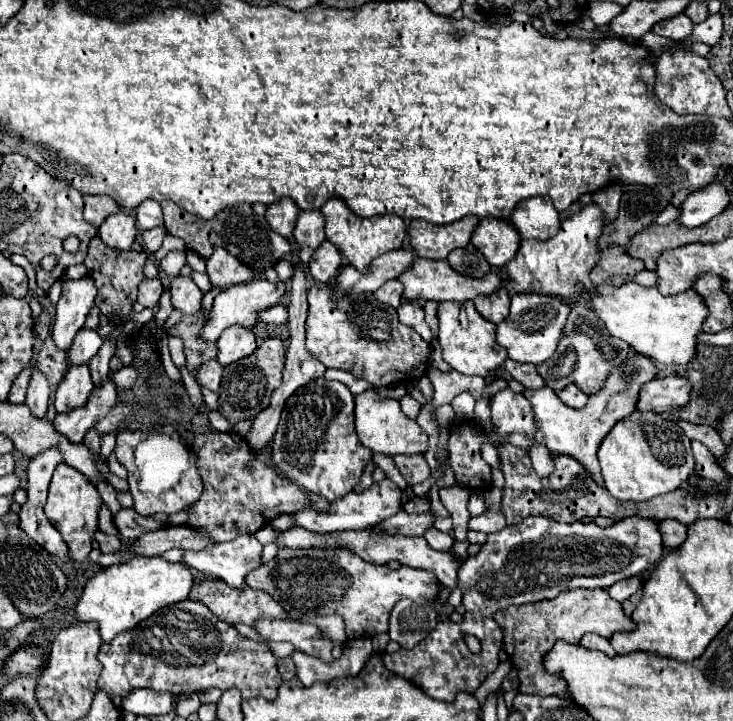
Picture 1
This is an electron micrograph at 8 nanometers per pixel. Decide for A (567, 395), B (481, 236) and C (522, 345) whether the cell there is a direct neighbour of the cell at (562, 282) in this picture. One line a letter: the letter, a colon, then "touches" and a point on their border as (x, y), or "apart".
A: apart
B: touches (515, 253)
C: touches (537, 293)

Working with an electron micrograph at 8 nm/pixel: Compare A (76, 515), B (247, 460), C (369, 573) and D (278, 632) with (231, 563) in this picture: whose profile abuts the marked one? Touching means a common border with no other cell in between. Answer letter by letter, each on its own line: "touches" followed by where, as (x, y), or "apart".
A: apart
B: touches (233, 538)
C: touches (251, 571)
D: apart

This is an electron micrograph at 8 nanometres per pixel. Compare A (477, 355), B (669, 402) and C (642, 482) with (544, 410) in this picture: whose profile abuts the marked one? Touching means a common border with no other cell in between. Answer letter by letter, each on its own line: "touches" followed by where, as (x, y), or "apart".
A: apart
B: touches (639, 392)
C: touches (601, 444)

